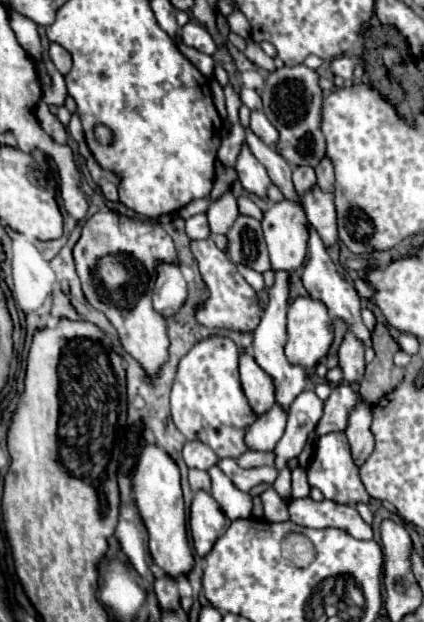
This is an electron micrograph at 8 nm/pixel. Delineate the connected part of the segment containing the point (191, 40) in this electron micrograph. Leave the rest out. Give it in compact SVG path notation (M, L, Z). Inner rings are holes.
M188 22L180 30L180 34L182 34L182 40L184 40L186 46L192 46L192 48L204 52L204 54L214 54L216 52L216 44L214 44L212 36L198 22Z

